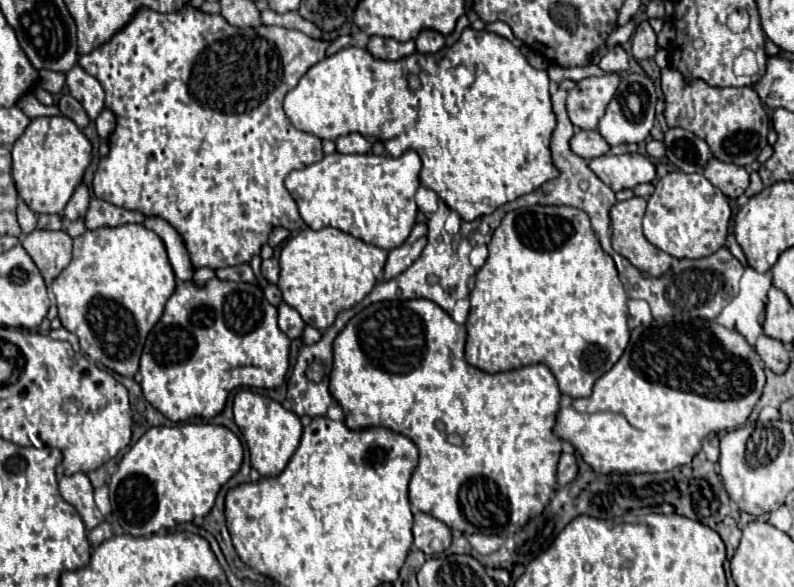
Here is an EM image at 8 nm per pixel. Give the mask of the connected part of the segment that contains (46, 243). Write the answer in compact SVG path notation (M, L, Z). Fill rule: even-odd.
M33 230L21 240L21 246L41 270L47 286L51 286L59 272L71 262L71 238L63 230Z

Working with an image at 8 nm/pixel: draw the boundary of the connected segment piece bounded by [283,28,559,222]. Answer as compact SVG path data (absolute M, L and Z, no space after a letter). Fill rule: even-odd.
M465 28L459 42L453 44L453 48L441 48L435 54L411 54L399 62L381 62L375 60L367 50L361 48L343 48L333 56L323 58L321 62L317 62L315 66L311 66L305 76L299 80L299 84L287 92L285 102L283 102L285 114L287 118L293 122L295 128L313 134L321 140L337 140L339 136L347 136L351 132L359 132L367 138L375 138L381 140L383 146L387 148L387 152L395 158L399 158L401 154L405 154L407 150L415 150L421 156L423 168L421 168L421 184L425 188L431 188L433 192L437 192L437 196L447 204L449 210L457 212L465 222L473 222L481 216L489 216L493 214L499 206L513 202L515 198L521 198L525 194L531 194L535 190L539 190L539 186L543 186L545 182L549 182L551 178L559 176L559 170L555 170L555 164L551 162L551 134L555 130L555 112L551 106L551 94L549 94L549 76L545 70L537 70L533 68L525 56L519 52L519 48L515 48L507 38L499 36L499 34L491 34L491 32L477 32L471 28Z

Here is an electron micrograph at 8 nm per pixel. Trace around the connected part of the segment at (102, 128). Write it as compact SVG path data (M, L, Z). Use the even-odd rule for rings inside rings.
M103 110L99 114L99 118L95 120L95 126L97 126L97 132L103 140L107 140L111 136L111 130L115 130L115 114L111 114L111 110Z

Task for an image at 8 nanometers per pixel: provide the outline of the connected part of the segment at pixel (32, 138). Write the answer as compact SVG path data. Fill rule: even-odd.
M67 116L33 118L13 144L13 180L19 196L37 214L61 214L93 158L93 146L81 128Z

